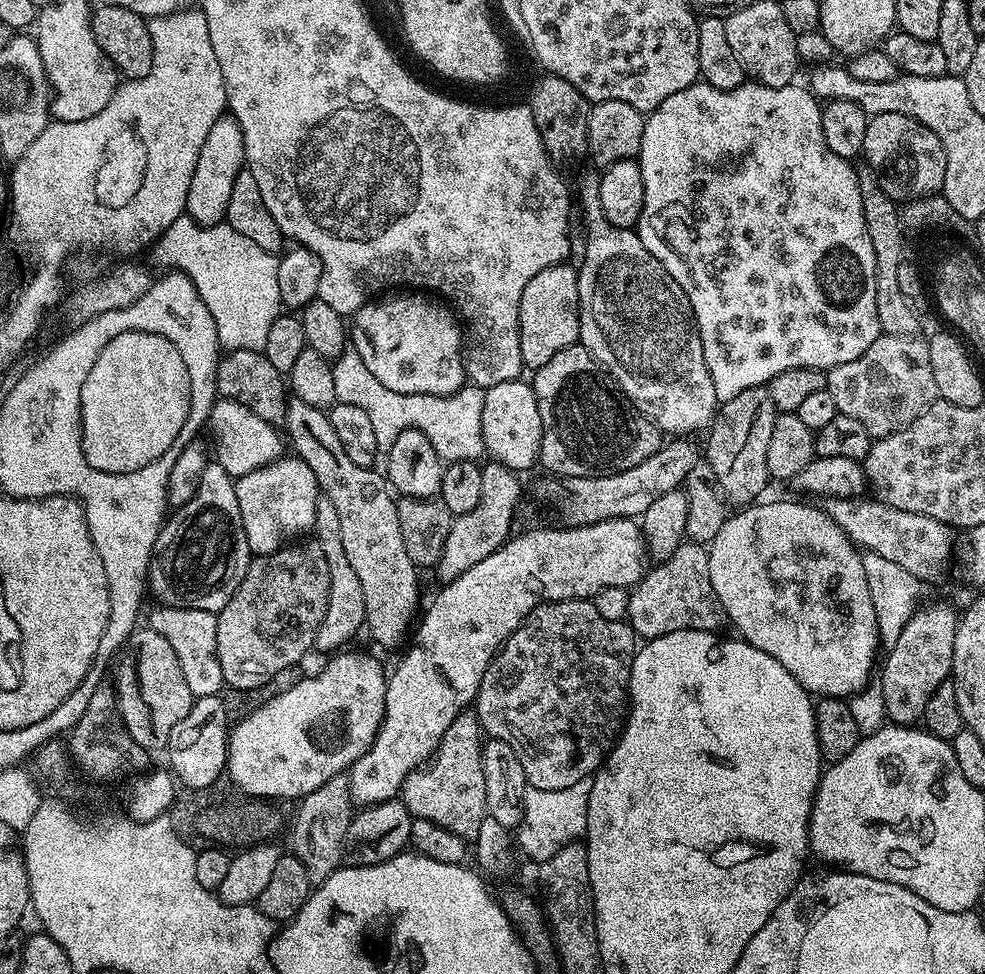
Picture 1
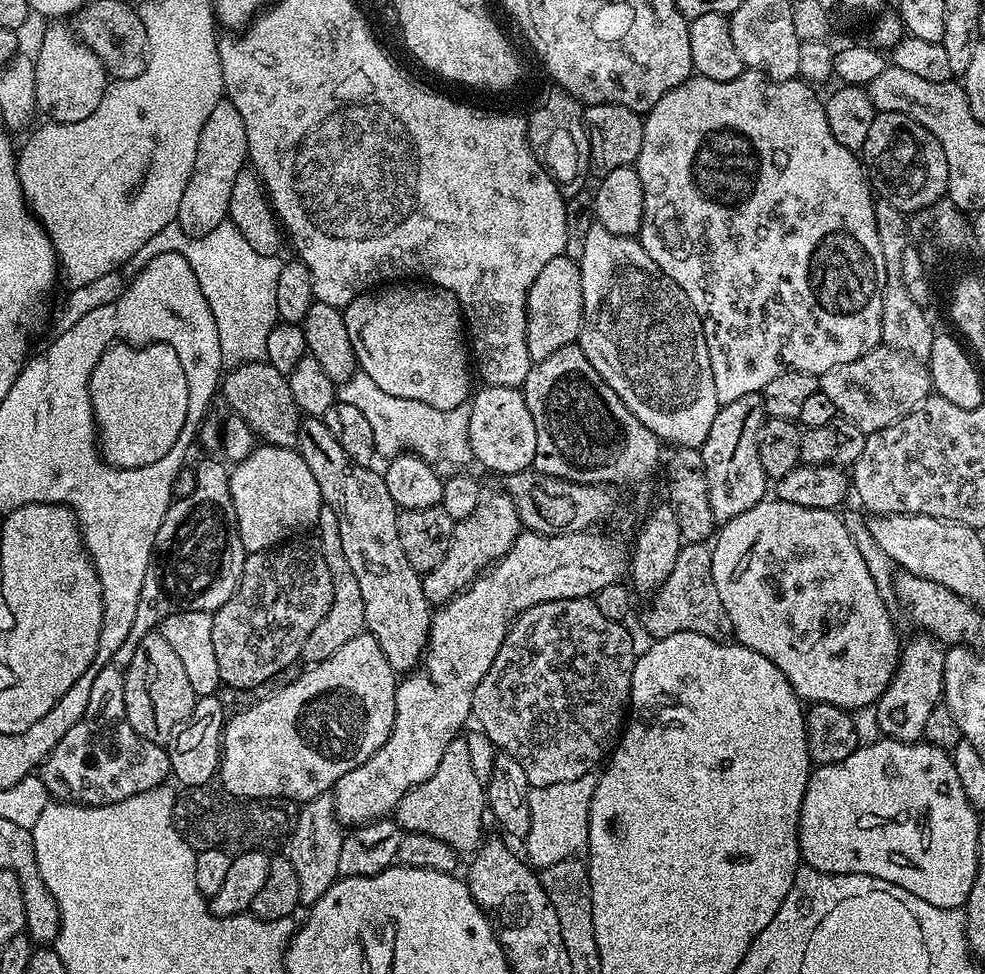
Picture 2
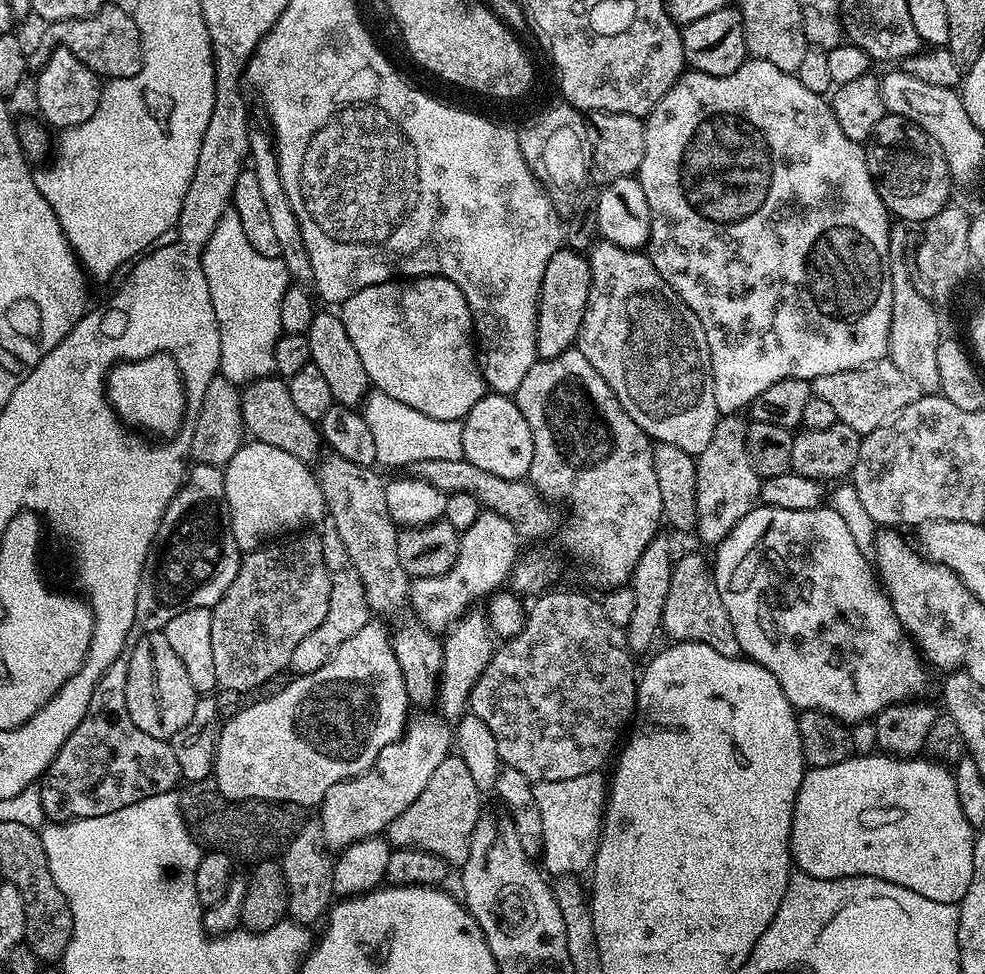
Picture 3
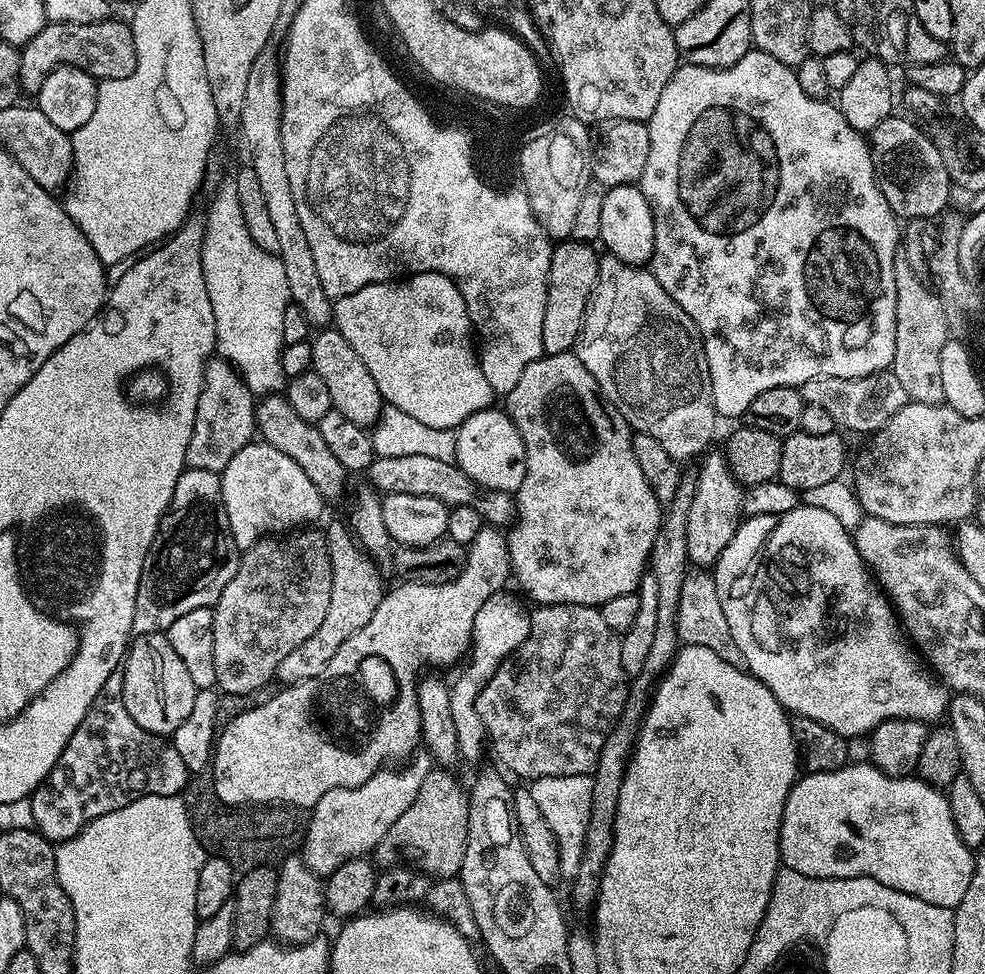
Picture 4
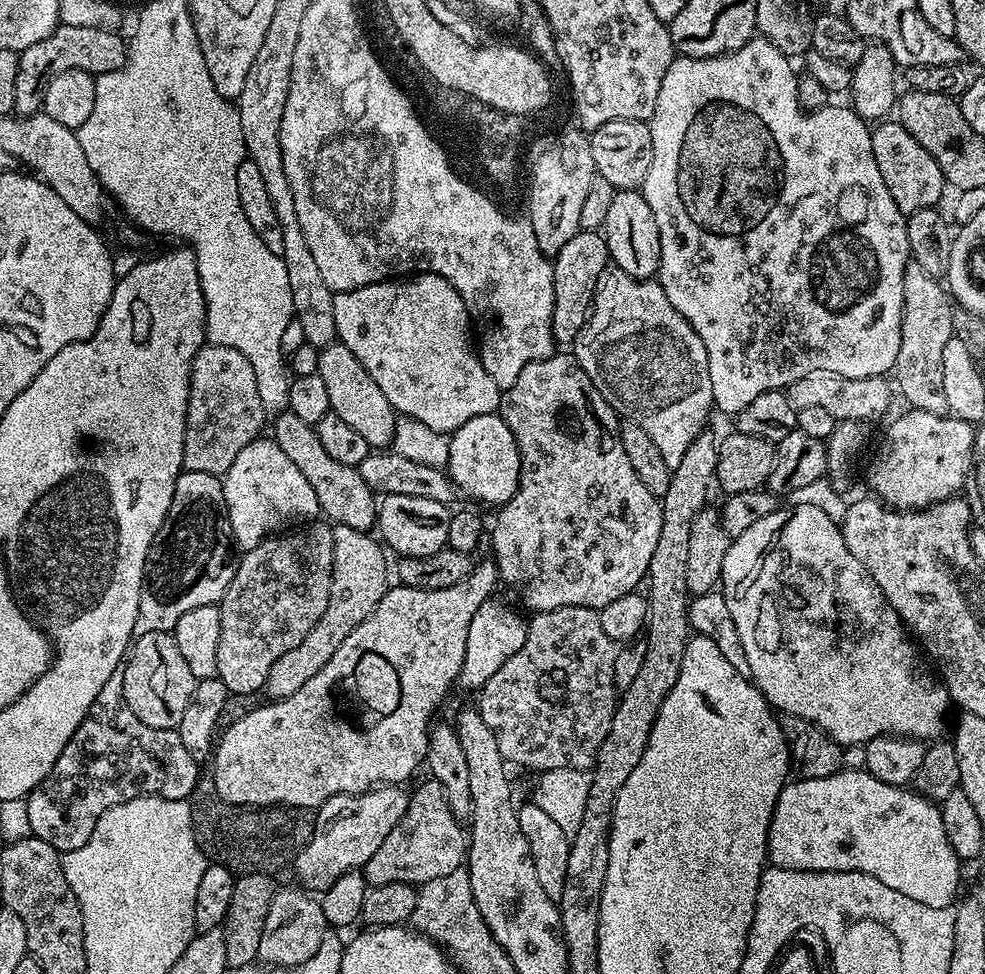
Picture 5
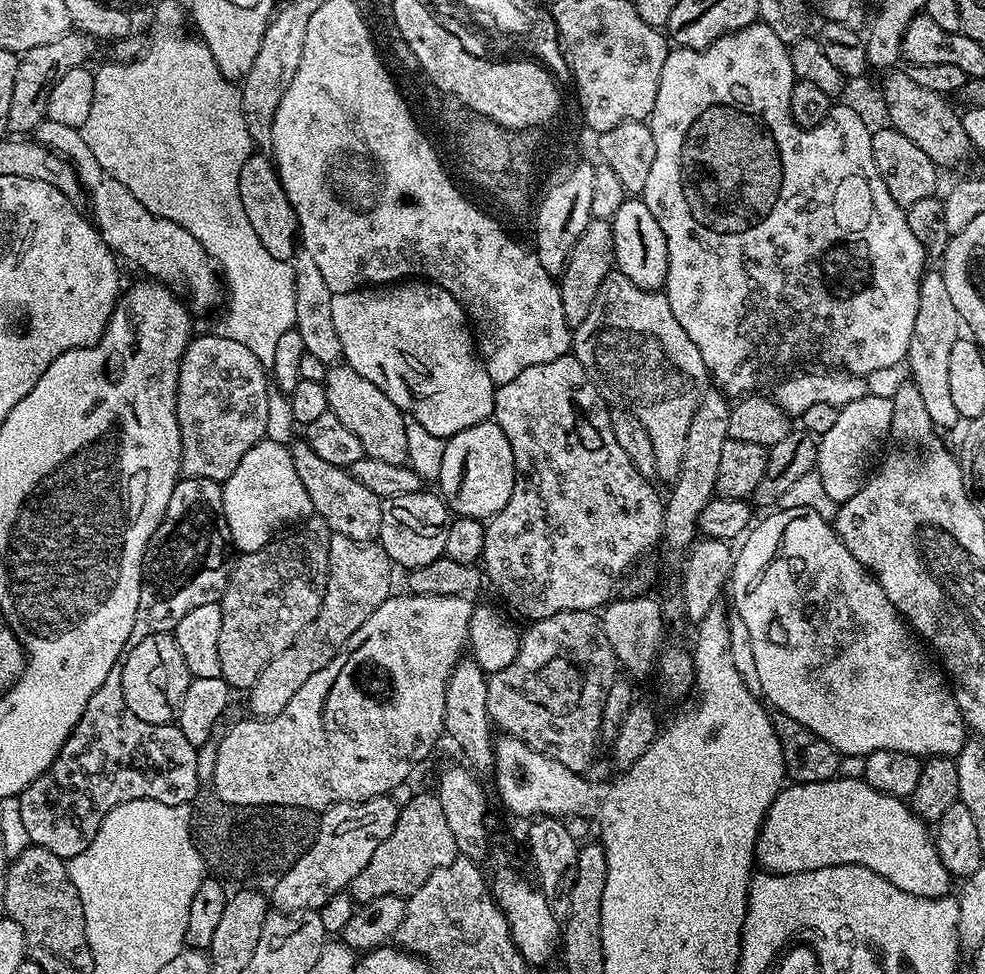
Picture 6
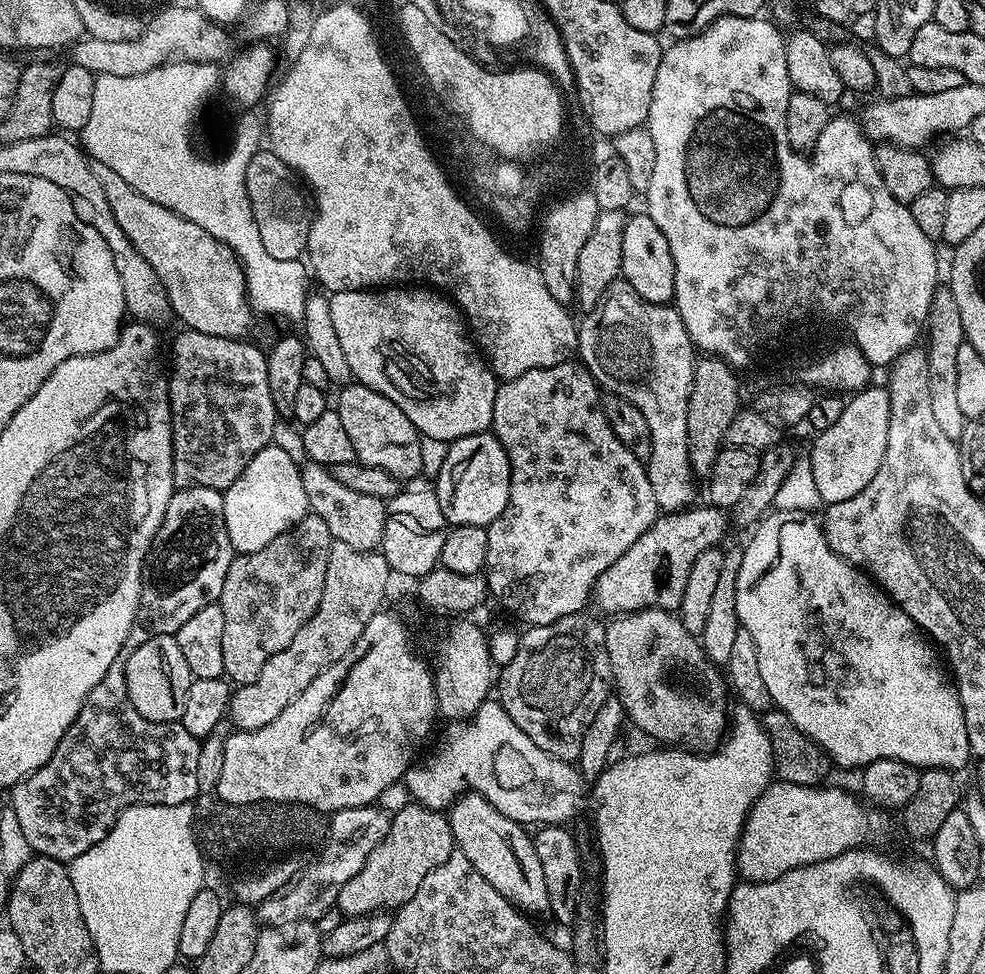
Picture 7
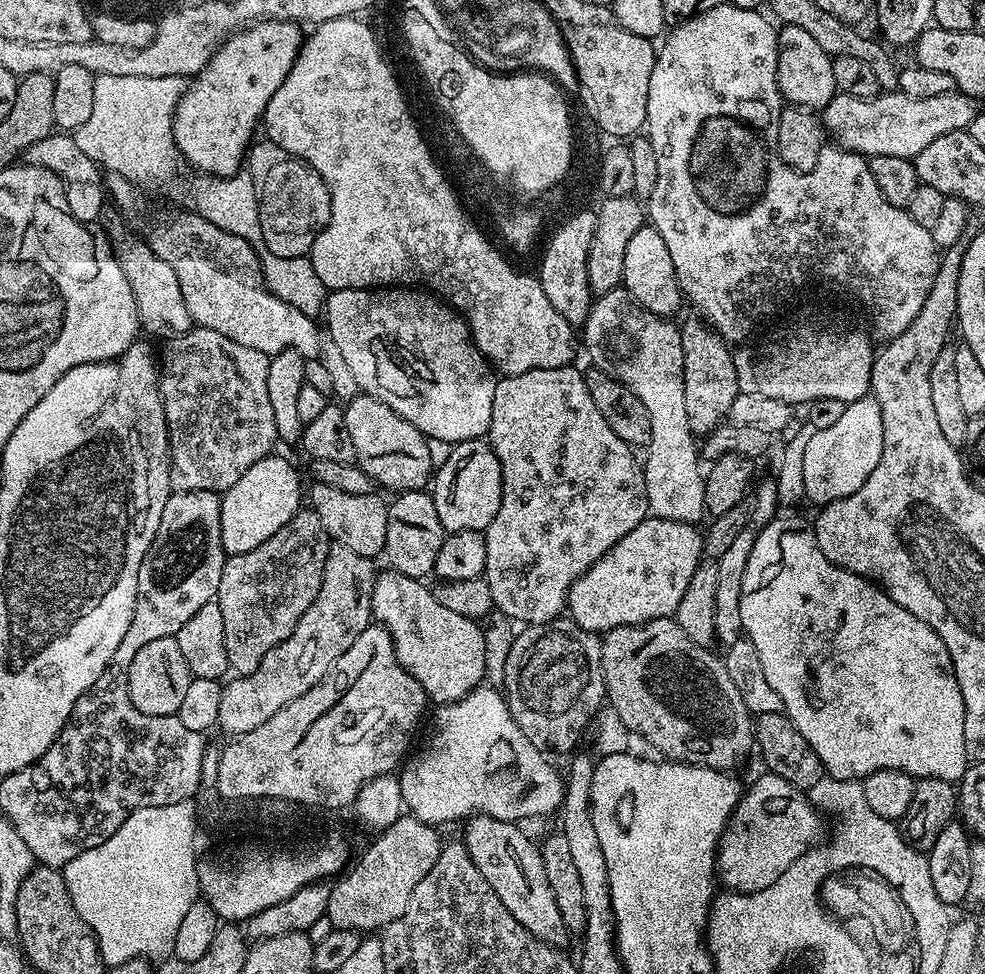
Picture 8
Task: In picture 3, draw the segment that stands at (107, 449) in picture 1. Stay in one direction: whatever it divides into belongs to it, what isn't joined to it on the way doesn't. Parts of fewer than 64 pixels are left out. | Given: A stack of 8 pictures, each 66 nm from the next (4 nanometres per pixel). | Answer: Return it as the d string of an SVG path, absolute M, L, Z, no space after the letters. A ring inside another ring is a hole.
M156 352L141 360L126 360L115 364L108 372L106 395L112 409L129 429L139 430L141 433L153 432L156 435L153 437L156 438L171 438L180 431L184 423L184 382L176 370L174 358L165 352Z

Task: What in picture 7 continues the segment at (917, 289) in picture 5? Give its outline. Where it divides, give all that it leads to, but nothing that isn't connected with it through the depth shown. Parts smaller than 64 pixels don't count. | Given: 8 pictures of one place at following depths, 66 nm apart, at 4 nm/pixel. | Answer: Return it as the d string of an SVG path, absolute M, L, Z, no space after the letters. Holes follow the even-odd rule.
M947 286L937 287L932 295L932 305L928 310L926 319L927 331L932 331L932 337L926 343L926 351L928 354L928 382L930 386L930 407L934 414L934 419L941 430L946 433L946 438L959 442L962 438L962 430L968 425L969 417L962 414L958 403L958 394L956 387L958 386L958 346L965 344L964 331L962 330L962 314L958 310L958 302L954 302L954 294L952 289Z

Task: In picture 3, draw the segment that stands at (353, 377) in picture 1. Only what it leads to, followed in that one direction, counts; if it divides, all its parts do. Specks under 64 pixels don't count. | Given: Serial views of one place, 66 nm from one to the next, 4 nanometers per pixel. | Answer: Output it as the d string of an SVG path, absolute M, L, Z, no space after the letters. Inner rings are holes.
M375 390L369 391L364 397L362 411L366 418L366 426L370 426L374 437L377 465L402 468L406 464L415 466L418 462L424 462L426 458L464 459L462 450L464 425L459 420L430 418L422 414L422 410L414 410L414 406L406 406L406 402L398 402L398 398L390 398L385 392Z

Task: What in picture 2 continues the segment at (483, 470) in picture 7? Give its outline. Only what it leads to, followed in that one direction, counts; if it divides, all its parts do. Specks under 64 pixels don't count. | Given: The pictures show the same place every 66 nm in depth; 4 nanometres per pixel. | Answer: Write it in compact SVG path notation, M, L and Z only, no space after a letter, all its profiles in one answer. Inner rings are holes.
M493 384L481 389L480 393L477 391L471 397L468 408L472 460L492 472L500 472L501 477L531 469L534 450L538 446L538 434L534 430L534 418L530 418L530 406L526 406L523 391Z

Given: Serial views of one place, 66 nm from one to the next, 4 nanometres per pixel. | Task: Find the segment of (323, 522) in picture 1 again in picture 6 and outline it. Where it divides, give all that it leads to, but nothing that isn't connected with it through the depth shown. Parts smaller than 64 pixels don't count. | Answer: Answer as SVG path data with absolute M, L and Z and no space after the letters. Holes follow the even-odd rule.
M334 532L330 538L330 566L328 567L328 581L326 582L326 594L322 598L320 612L294 638L294 642L274 662L258 674L258 682L250 689L252 696L248 704L252 707L251 715L256 718L274 718L274 714L282 714L286 710L286 702L298 694L298 690L310 677L318 674L322 666L326 666L346 646L346 642L393 595L392 571L394 565L392 559L386 554L386 550L378 542L354 542L354 538L346 538L346 534Z

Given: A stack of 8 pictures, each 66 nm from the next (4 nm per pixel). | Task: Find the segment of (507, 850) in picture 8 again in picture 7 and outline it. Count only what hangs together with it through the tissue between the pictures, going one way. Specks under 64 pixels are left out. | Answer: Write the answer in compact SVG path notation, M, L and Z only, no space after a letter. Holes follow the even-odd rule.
M467 791L453 801L446 812L450 822L450 830L455 847L466 858L470 858L470 866L525 914L532 912L548 912L548 895L546 894L546 877L542 874L542 865L538 858L538 850L534 850L534 842L529 829L518 821L512 821L478 792Z

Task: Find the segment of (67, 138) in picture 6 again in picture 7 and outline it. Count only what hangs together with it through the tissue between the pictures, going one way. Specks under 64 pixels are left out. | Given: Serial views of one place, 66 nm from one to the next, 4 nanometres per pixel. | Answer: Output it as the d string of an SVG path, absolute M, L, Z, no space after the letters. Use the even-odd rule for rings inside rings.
M93 163L92 169L98 174L98 182L102 182L114 222L122 226L122 234L130 238L138 254L154 266L154 272L168 291L171 315L177 316L189 332L229 336L231 340L247 337L254 311L249 304L247 278L236 251L206 234L198 222L190 222L190 218L182 218L182 214L174 214L174 210L166 210L166 206L158 206L158 202L150 202L150 198L138 194L134 186L114 174L110 166Z

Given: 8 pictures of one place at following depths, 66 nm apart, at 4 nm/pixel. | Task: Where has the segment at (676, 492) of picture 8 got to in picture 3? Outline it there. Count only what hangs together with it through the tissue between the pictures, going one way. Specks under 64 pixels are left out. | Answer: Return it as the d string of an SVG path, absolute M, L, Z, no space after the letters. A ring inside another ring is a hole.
M601 239L599 242L593 243L587 253L587 258L592 271L590 298L584 311L580 336L576 340L575 347L584 355L586 362L590 362L590 366L594 366L594 370L598 370L598 374L602 374L602 378L606 378L606 386L610 386L610 390L614 390L614 394L618 398L618 402L622 402L626 414L630 414L630 418L634 418L634 422L638 422L638 426L642 426L642 430L649 438L661 444L674 446L677 452L685 452L699 457L700 452L706 450L710 438L714 438L716 421L720 419L721 414L718 406L714 406L714 378L712 377L710 346L706 346L706 330L702 330L702 322L698 322L698 314L694 314L694 310L690 310L690 306L686 306L686 302L682 302L680 295L672 289L670 282L666 282L666 278L662 278L662 274L658 274L654 262L643 251L614 246L608 240Z

